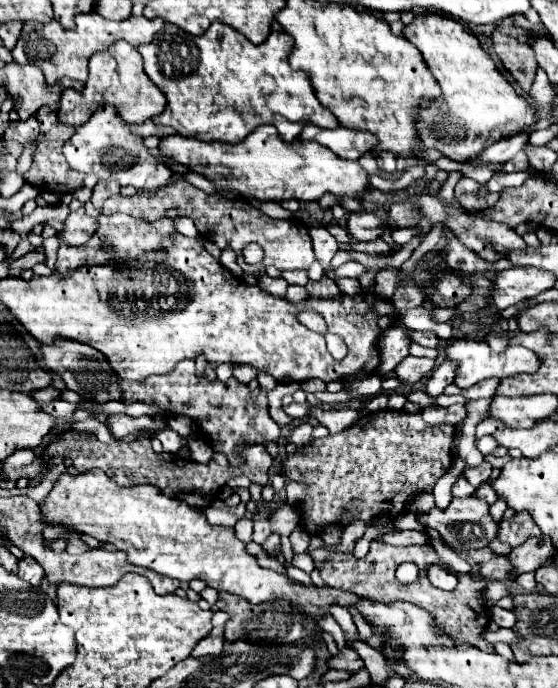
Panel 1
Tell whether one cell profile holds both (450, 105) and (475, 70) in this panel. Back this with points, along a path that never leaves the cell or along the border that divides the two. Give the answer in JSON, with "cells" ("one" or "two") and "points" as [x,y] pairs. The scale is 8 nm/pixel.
{"cells":"one","points":[[466,97]]}

